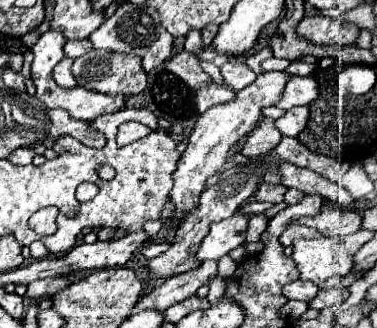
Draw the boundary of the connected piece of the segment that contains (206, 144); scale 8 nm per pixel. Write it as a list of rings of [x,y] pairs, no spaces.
[[[263,72],[257,76],[257,80],[251,86],[239,90],[229,104],[213,106],[211,110],[207,110],[205,114],[199,116],[199,120],[189,136],[187,150],[181,154],[179,166],[173,174],[175,184],[169,194],[169,198],[175,204],[173,218],[181,220],[187,216],[187,212],[191,212],[197,206],[201,192],[205,190],[205,182],[217,170],[221,170],[229,150],[237,144],[237,140],[247,136],[257,126],[257,122],[261,118],[261,108],[273,106],[281,98],[281,92],[283,92],[287,80],[289,80],[289,74],[285,74],[285,72]]]

